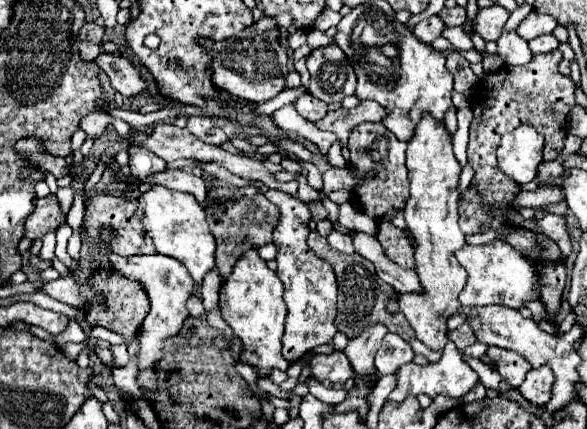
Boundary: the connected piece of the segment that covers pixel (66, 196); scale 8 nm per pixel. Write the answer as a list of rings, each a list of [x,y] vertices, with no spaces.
[[[72,186],[58,188],[56,198],[58,198],[58,204],[60,204],[62,216],[66,216],[66,214],[68,214],[68,210],[70,210],[70,206],[72,206],[72,200],[74,200],[74,190],[72,190]]]

